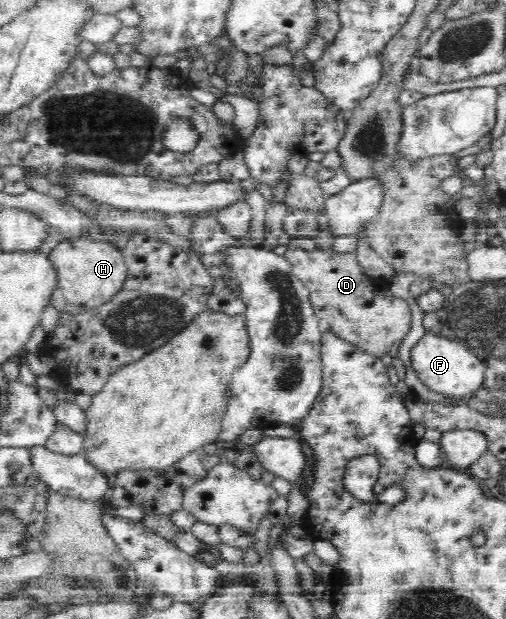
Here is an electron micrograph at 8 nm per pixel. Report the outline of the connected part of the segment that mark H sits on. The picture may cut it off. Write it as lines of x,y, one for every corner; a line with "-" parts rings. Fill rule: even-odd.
66,239
50,253
58,269
59,286
52,294
52,306
62,315
84,315
106,305
123,290
128,279
124,256
113,245
102,239

